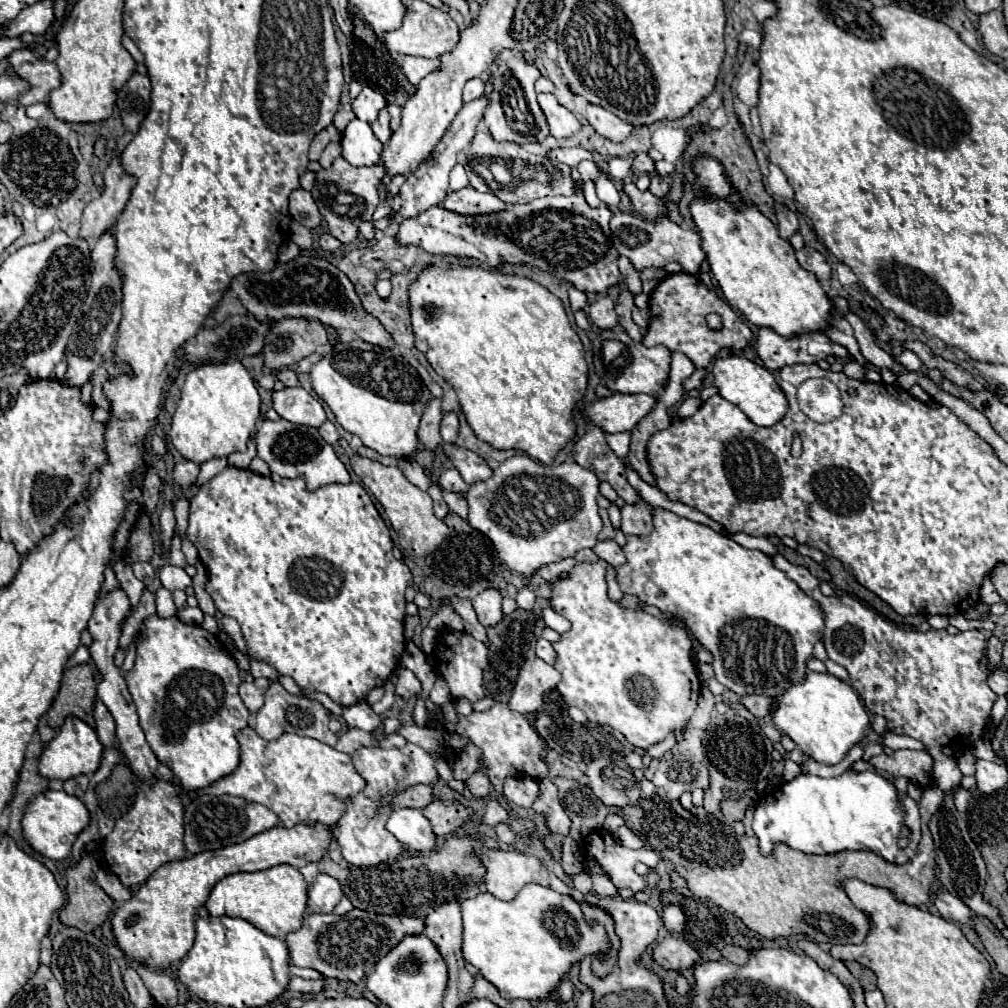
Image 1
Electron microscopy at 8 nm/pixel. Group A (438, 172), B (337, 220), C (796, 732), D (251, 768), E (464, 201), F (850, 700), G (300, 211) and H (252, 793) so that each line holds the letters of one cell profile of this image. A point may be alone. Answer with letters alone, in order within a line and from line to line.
A
B
C F
D H
E
G

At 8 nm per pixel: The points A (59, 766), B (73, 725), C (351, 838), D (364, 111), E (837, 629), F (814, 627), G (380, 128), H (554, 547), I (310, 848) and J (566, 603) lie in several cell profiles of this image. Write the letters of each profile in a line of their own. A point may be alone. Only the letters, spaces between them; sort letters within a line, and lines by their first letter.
A B
C
D
E
F
G
H
I
J

